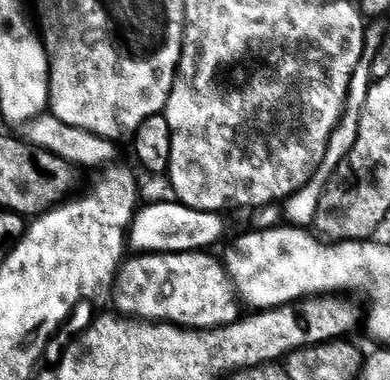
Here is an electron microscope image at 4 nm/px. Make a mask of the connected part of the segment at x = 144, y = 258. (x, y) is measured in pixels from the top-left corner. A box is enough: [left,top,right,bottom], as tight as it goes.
[114,251,242,329]

